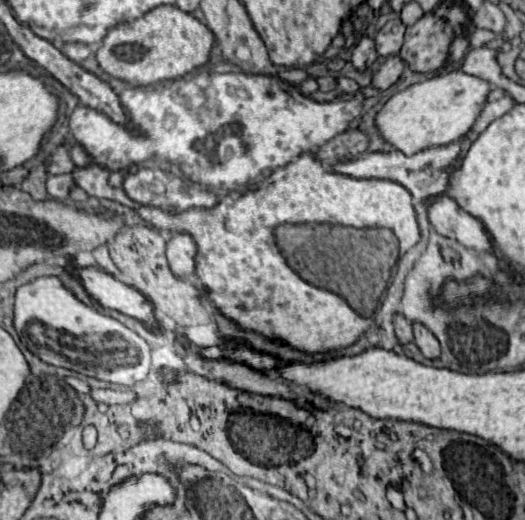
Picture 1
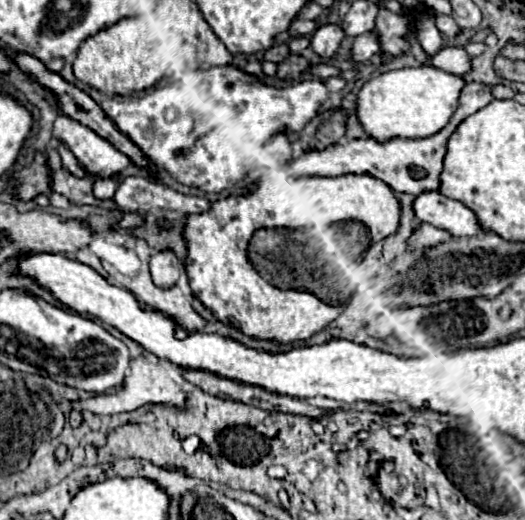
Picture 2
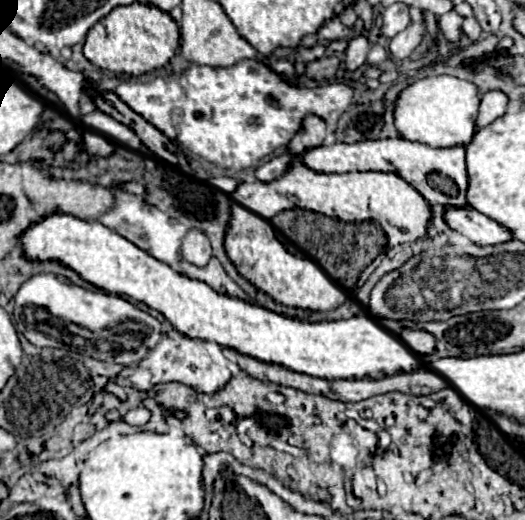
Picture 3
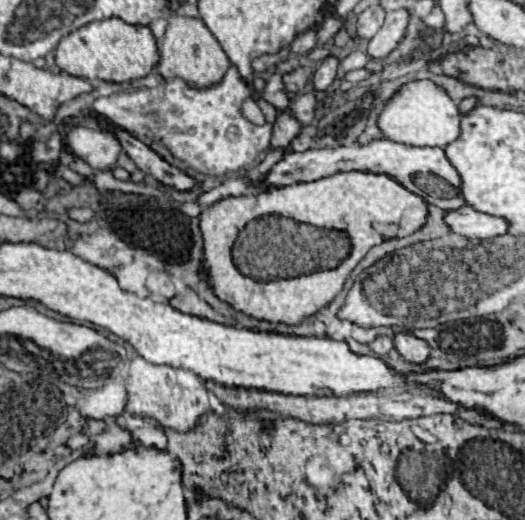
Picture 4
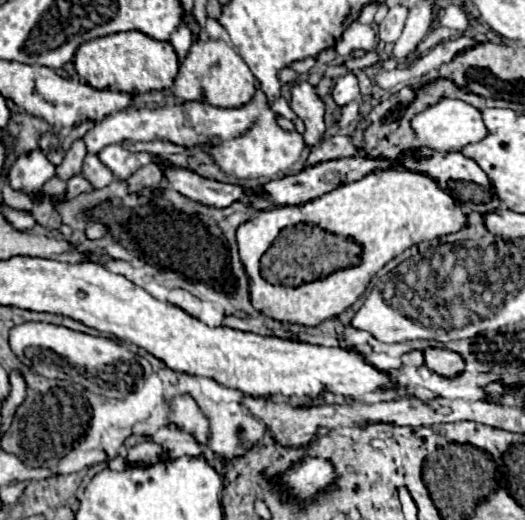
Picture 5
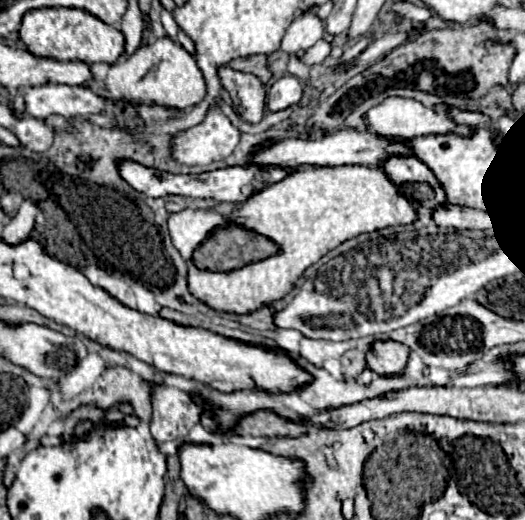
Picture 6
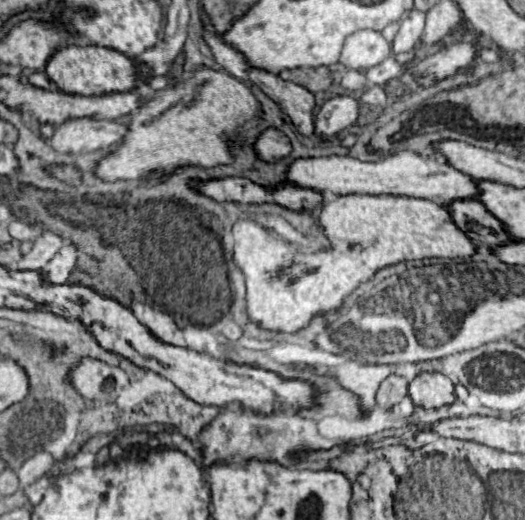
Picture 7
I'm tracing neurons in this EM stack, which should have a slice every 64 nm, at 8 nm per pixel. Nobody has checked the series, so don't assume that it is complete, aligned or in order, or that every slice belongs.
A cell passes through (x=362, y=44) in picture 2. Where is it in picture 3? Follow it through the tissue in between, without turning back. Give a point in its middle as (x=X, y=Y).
(x=402, y=46)

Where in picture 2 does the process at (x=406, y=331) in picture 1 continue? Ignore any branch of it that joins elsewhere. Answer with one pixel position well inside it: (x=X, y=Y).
(x=379, y=329)

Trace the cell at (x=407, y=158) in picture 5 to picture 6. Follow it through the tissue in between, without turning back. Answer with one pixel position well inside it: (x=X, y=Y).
(x=401, y=170)

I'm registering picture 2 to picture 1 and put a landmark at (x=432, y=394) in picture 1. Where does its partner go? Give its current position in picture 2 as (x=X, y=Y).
(x=410, y=378)

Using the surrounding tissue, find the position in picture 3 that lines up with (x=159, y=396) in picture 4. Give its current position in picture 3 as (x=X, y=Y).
(x=192, y=371)

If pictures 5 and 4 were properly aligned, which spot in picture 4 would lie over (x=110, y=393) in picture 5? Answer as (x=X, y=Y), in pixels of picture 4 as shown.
(x=85, y=384)

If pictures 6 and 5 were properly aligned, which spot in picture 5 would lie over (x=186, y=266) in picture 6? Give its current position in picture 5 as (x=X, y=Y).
(x=257, y=277)

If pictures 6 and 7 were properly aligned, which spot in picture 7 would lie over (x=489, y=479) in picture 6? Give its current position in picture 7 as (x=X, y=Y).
(x=518, y=510)

